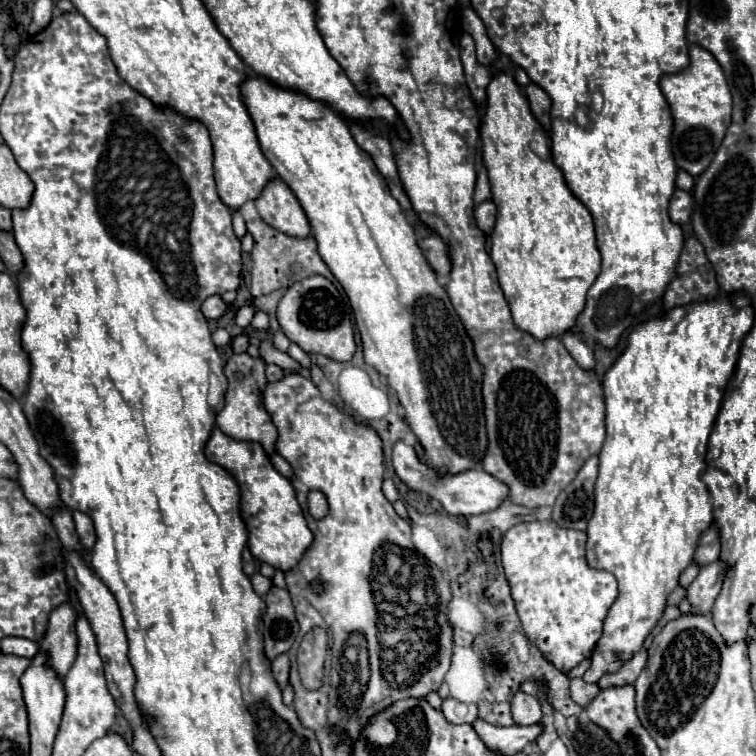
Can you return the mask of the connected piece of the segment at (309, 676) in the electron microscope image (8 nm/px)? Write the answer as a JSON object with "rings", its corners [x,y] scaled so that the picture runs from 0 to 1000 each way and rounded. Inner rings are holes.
{"rings":[[[425,828],[411,831],[396,854],[393,865],[396,894],[406,913],[422,913],[427,907],[430,857],[433,857],[433,836]]]}

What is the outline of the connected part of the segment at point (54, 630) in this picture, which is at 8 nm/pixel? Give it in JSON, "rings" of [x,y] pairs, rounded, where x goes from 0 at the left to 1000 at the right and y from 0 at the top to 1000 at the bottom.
{"rings":[[[81,799],[67,810],[65,831],[54,847],[54,860],[62,865],[62,881],[75,892],[78,899],[86,897],[102,868],[102,839],[99,839],[102,810],[94,799]]]}

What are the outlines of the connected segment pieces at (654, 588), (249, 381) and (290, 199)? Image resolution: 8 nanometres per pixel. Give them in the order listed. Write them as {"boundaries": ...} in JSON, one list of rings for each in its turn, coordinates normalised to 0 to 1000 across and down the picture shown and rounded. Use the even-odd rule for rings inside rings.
{"boundaries":[[[[948,394],[943,399],[919,399],[906,407],[890,407],[880,415],[880,421],[866,421],[853,429],[845,429],[832,442],[829,460],[824,463],[824,468],[816,474],[816,479],[803,489],[803,495],[798,500],[798,519],[800,519],[800,537],[803,537],[803,548],[800,548],[803,577],[800,577],[798,593],[792,598],[792,623],[786,646],[784,683],[776,693],[776,746],[787,754],[808,757],[816,765],[819,788],[811,796],[811,802],[806,804],[806,812],[798,825],[798,839],[782,862],[782,881],[776,884],[776,889],[771,894],[771,899],[779,905],[792,905],[795,894],[816,889],[829,873],[835,873],[851,857],[856,841],[864,836],[864,831],[877,817],[877,807],[882,802],[882,788],[896,778],[901,757],[917,743],[927,706],[943,693],[943,659],[930,638],[933,627],[935,627],[935,608],[933,608],[935,606],[935,585],[938,585],[938,574],[943,569],[946,553],[951,548],[951,540],[954,540],[959,513],[962,513],[964,500],[972,489],[980,452],[983,452],[985,442],[993,437],[993,429],[996,429],[996,407],[991,405],[991,394]]],[[[327,466],[308,468],[298,481],[298,497],[303,503],[303,511],[300,511],[300,519],[298,519],[298,537],[287,548],[287,563],[298,574],[303,574],[306,579],[340,582],[340,585],[345,585],[345,590],[351,593],[353,601],[361,601],[369,574],[366,574],[366,566],[364,566],[358,550],[351,545],[351,537],[345,532],[348,513],[353,508],[348,474],[335,474]]],[[[372,235],[356,238],[356,243],[348,249],[343,262],[337,265],[343,286],[361,302],[382,310],[382,312],[409,312],[409,291],[390,262],[390,257],[382,251],[382,246]]]]}

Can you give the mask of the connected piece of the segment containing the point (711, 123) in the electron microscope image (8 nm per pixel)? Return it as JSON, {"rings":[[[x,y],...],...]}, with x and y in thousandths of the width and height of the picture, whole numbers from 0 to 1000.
{"rings":[[[914,58],[911,61],[911,87],[898,98],[882,98],[874,103],[874,119],[888,140],[893,169],[888,183],[890,206],[898,222],[909,225],[914,233],[925,233],[938,214],[943,212],[959,172],[967,161],[967,124],[959,106],[959,98],[951,82],[933,63]]]}

